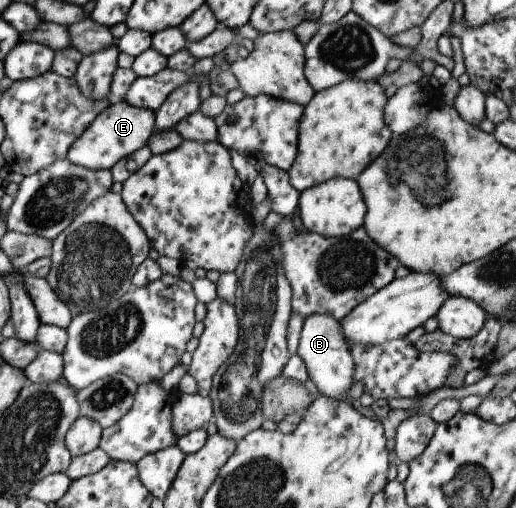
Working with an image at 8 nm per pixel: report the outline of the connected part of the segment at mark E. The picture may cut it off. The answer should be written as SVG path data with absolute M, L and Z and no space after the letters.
M124 99L108 106L94 117L94 120L84 129L67 150L66 159L75 165L90 170L110 169L120 158L136 152L147 144L154 132L155 113L150 109L136 108Z

